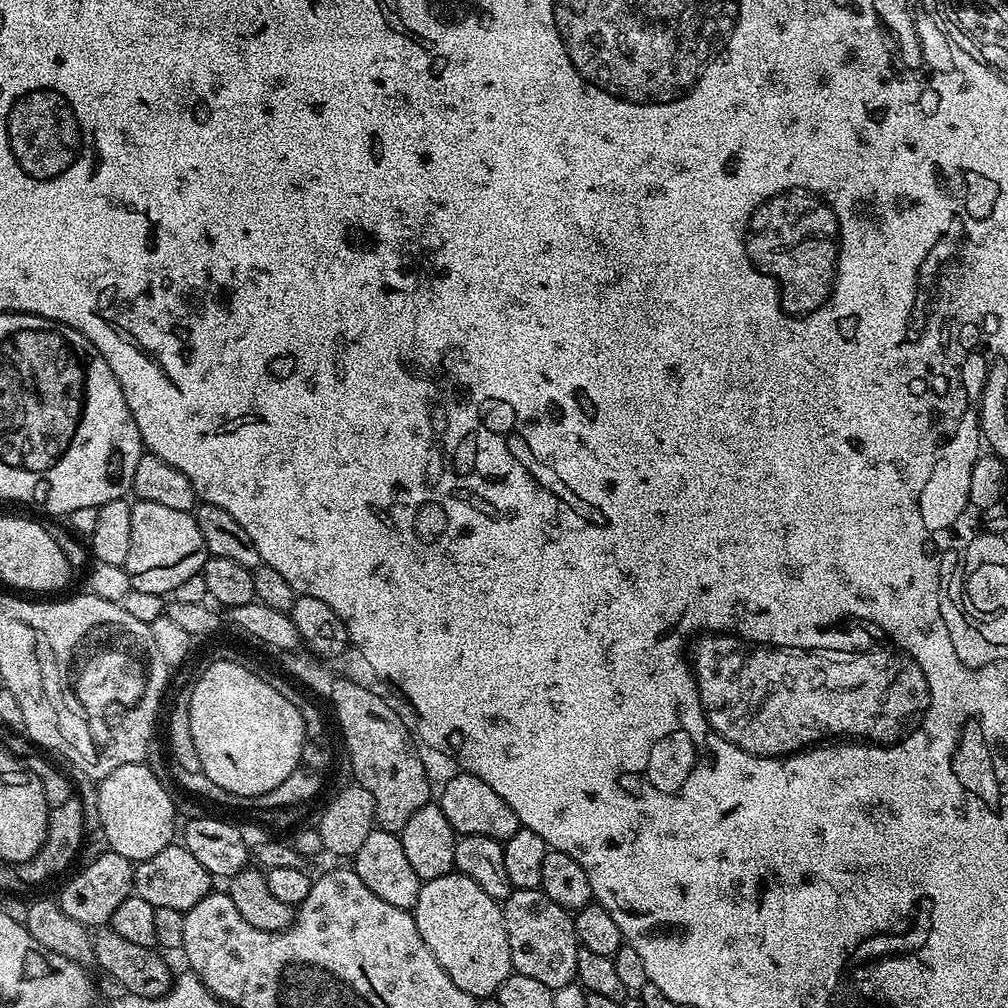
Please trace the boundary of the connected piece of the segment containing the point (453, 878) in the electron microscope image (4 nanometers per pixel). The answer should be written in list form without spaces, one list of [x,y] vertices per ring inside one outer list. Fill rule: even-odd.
[[[453,870],[447,876],[434,878],[421,883],[418,902],[414,909],[418,934],[422,934],[422,942],[438,958],[442,970],[450,974],[454,986],[458,990],[466,990],[466,994],[477,998],[495,997],[496,991],[506,982],[506,978],[513,975],[510,942],[503,918],[504,909],[478,882],[470,882],[470,878],[460,875]]]

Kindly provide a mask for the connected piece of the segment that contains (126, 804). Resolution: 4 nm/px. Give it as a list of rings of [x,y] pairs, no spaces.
[[[147,763],[143,764],[127,764],[126,766],[118,766],[114,771],[105,776],[103,780],[99,781],[98,787],[100,788],[96,792],[96,812],[100,815],[100,828],[104,831],[104,836],[108,839],[107,847],[119,854],[122,858],[126,858],[127,860],[131,860],[133,862],[139,862],[142,860],[153,858],[154,854],[158,854],[160,850],[164,847],[171,845],[173,843],[174,838],[172,835],[177,835],[178,832],[178,820],[176,824],[176,804],[172,801],[172,796],[170,793],[164,789],[164,784],[159,780],[158,777],[155,776],[154,773],[148,769],[149,765]]]

